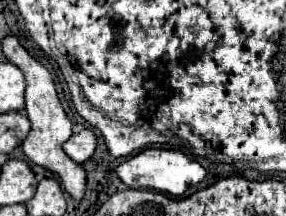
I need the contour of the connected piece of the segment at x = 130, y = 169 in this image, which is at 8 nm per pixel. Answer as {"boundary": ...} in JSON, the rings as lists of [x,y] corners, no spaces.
{"boundary":[[[148,147],[124,163],[116,167],[116,173],[122,183],[126,183],[132,189],[156,189],[162,193],[168,193],[172,197],[184,195],[192,185],[200,183],[206,177],[204,167],[198,161],[188,159],[182,151],[178,149],[158,149],[158,147]]]}

